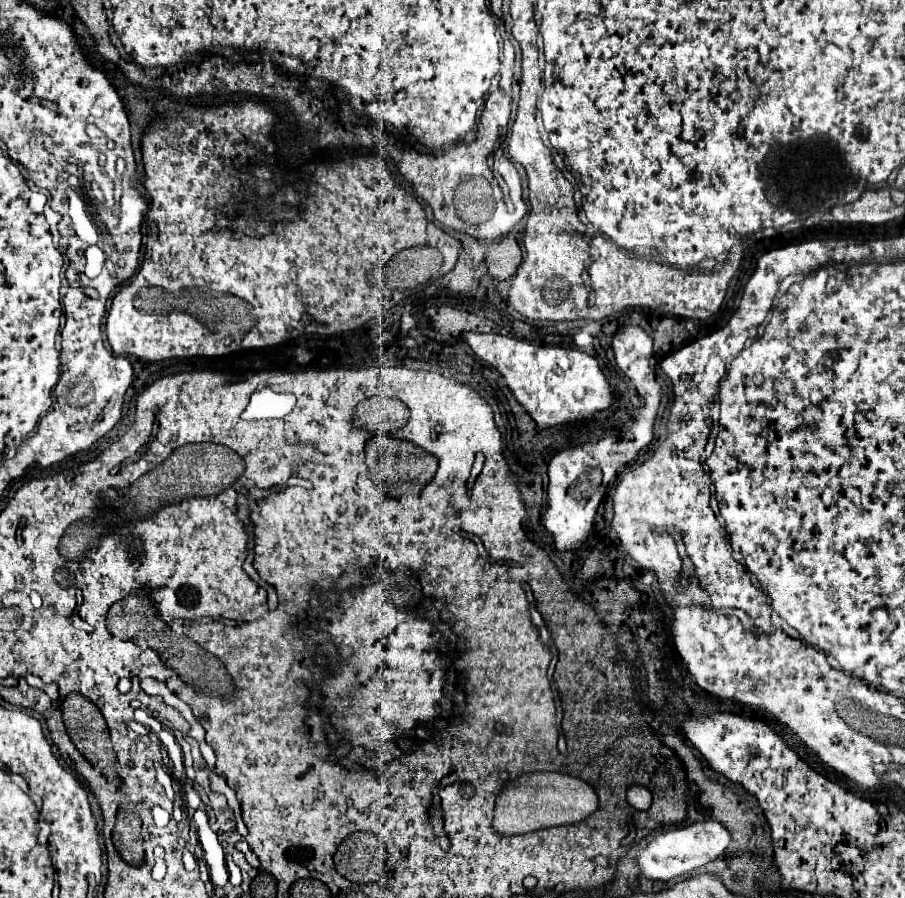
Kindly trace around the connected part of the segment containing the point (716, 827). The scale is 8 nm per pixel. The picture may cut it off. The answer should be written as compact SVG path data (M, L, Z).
M696 821L692 825L680 825L662 831L658 837L654 837L644 849L638 851L634 857L640 873L654 881L670 881L674 877L682 877L692 873L694 869L706 865L724 853L724 849L730 843L730 833L724 825L718 821Z

